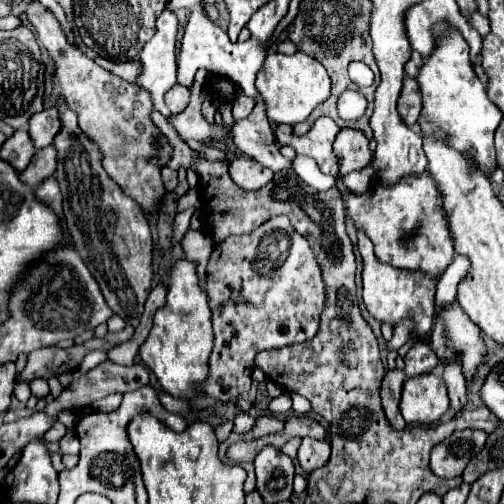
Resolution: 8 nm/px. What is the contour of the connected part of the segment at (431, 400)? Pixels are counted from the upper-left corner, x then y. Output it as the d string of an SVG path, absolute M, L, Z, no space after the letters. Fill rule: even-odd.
M435 373L407 379L403 383L401 413L407 423L431 425L449 411L447 387Z

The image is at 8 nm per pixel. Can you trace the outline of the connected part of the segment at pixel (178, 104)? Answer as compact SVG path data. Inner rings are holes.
M175 85L173 89L169 89L167 91L167 95L165 95L165 105L171 109L171 113L181 113L185 107L187 107L187 103L189 103L189 89L187 87L183 87L183 85Z

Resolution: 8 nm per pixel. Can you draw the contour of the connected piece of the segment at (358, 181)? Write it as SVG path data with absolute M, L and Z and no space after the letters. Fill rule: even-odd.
M367 165L367 167L359 169L359 171L353 171L353 173L345 175L345 177L343 177L343 183L345 183L353 193L357 193L357 195L367 193L369 187L373 185L373 167Z

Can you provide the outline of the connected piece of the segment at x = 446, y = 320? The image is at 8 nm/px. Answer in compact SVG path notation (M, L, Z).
M457 301L441 307L441 309L435 309L435 317L433 317L433 331L431 331L431 337L429 337L429 347L437 353L437 357L441 359L441 363L447 363L447 361L453 361L453 359L461 359L463 363L463 375L467 379L467 385L473 383L477 371L479 371L479 365L483 363L483 357L487 355L487 349L485 349L485 341L481 337L481 329L465 315L465 311L459 307Z

